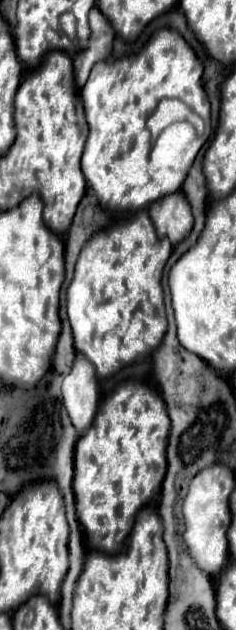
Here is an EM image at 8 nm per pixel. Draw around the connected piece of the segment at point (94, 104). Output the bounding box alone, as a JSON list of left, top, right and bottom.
[79,29,211,211]

